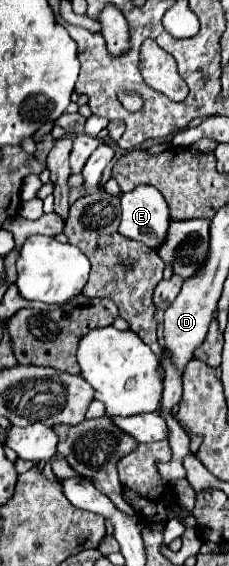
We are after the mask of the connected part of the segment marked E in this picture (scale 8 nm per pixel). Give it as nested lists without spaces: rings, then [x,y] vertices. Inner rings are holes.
[[[141,184],[127,194],[121,194],[119,234],[155,250],[165,240],[169,218],[167,202],[155,186]]]

